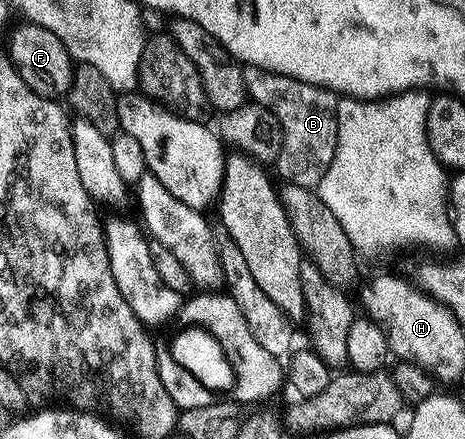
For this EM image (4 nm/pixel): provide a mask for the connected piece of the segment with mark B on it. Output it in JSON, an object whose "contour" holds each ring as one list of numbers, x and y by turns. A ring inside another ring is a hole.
{"contour":[[244,66,243,76,248,96,269,109,283,130,283,144,277,160,280,180,283,183,318,185,321,177,325,177,337,149,339,99,335,92,260,67]]}

